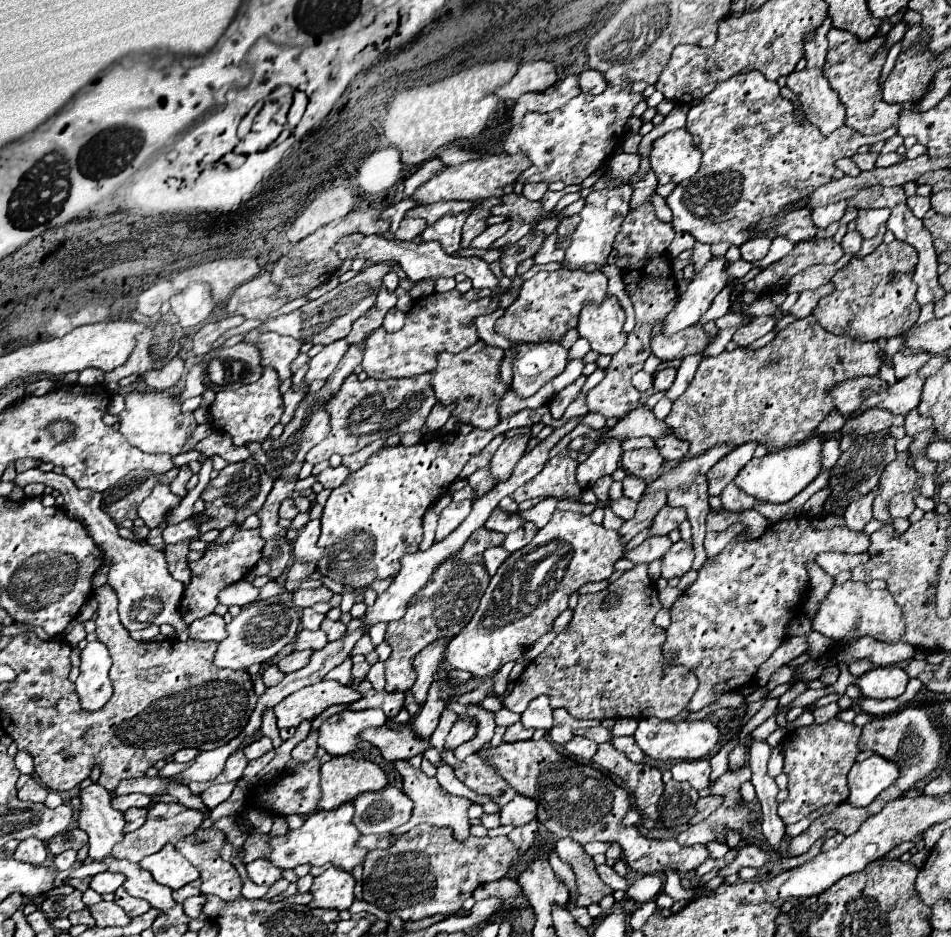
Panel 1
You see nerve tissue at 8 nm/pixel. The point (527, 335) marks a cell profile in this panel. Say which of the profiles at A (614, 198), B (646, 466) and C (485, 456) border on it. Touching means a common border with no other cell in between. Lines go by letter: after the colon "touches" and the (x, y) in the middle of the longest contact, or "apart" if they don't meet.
A: touches (571, 268)
B: apart
C: apart

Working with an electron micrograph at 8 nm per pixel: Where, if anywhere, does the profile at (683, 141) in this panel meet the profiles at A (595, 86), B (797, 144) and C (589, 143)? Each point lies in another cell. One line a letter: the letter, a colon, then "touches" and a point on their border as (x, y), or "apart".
A: apart
B: touches (700, 152)
C: apart

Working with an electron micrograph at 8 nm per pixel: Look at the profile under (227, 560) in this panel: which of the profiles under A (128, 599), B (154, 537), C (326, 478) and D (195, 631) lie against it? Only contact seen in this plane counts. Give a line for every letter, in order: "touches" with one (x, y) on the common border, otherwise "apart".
A: touches (180, 611)
B: apart
C: apart
D: touches (202, 617)

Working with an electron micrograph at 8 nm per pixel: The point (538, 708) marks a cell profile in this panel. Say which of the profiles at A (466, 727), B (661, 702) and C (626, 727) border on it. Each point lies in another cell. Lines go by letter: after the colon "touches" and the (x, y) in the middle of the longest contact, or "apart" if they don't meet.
A: apart
B: touches (535, 698)
C: apart

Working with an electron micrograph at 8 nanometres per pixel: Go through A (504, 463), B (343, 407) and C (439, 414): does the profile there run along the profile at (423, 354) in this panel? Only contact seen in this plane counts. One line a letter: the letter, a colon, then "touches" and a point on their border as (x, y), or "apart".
A: apart
B: touches (399, 377)
C: apart

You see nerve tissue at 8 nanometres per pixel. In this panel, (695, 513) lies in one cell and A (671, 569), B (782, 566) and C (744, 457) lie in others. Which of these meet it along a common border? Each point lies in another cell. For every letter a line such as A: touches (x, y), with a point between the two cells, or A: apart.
A: touches (693, 554)
B: touches (703, 564)
C: touches (707, 485)

